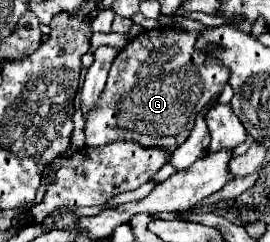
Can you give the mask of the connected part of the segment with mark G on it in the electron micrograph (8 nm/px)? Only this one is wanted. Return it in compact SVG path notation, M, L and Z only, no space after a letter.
M156 27L142 31L114 59L108 81L92 111L84 115L88 147L112 141L136 141L144 147L178 149L190 135L198 111L228 83L230 71L212 55L196 51L198 31Z

